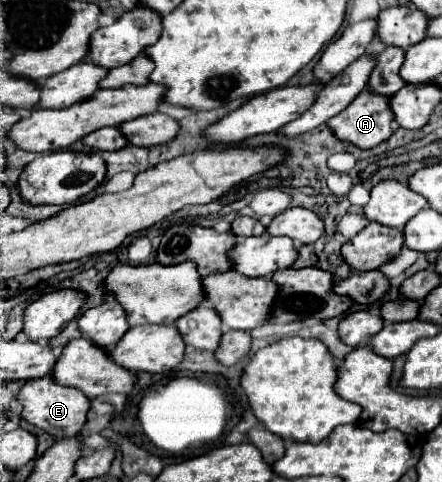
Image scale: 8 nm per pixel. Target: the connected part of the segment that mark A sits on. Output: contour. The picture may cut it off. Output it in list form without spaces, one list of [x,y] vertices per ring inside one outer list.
[[[365,89],[347,109],[331,117],[329,123],[339,139],[361,149],[371,149],[387,141],[393,133],[393,111],[389,107],[389,97]]]

